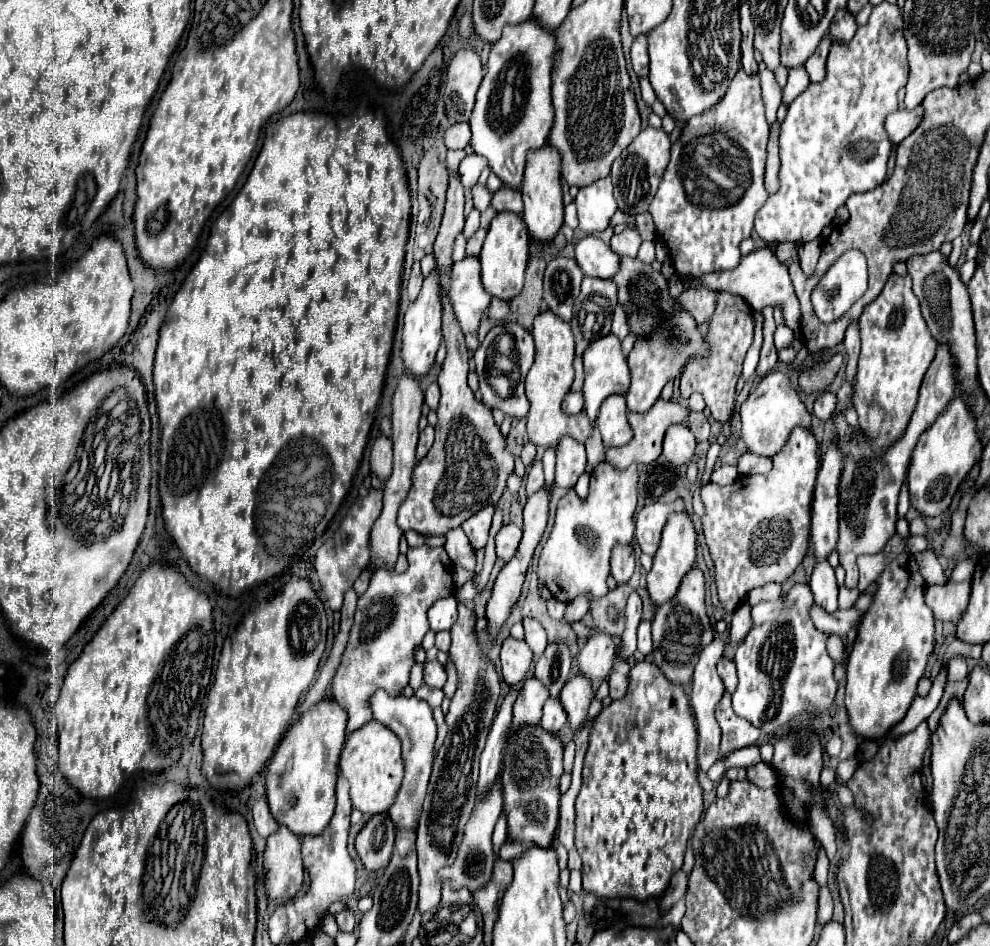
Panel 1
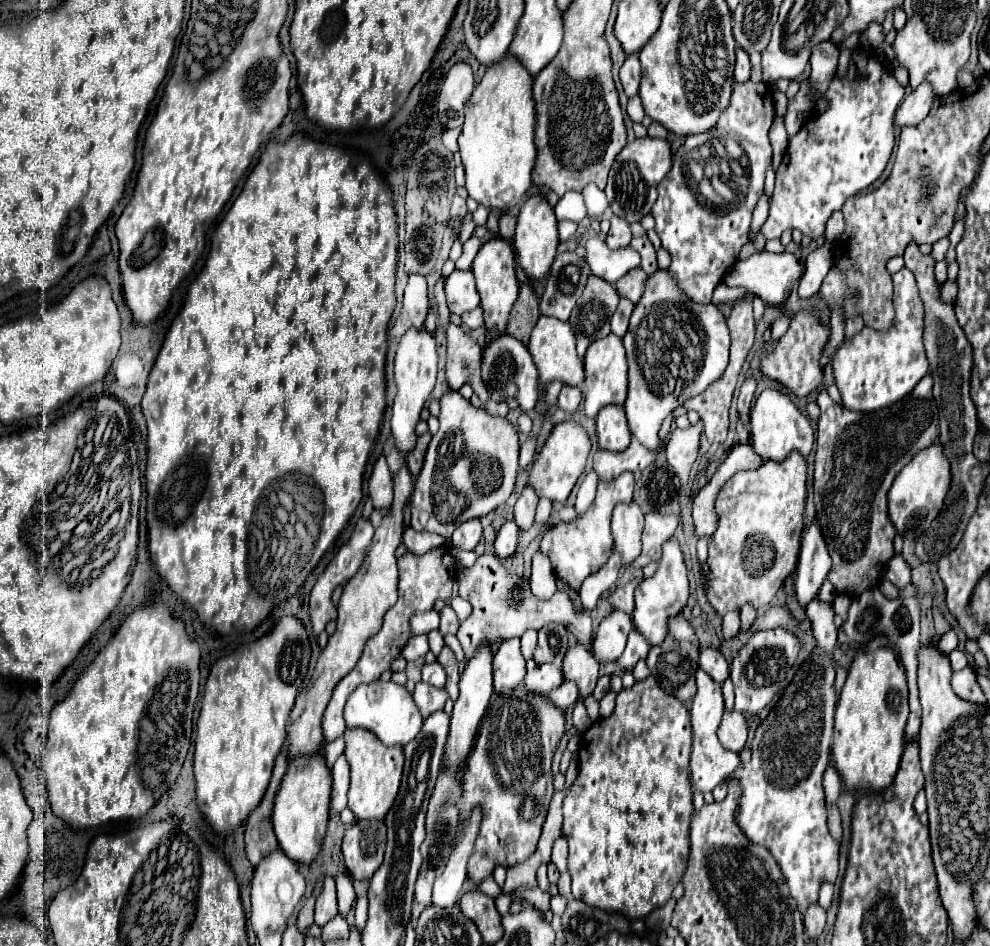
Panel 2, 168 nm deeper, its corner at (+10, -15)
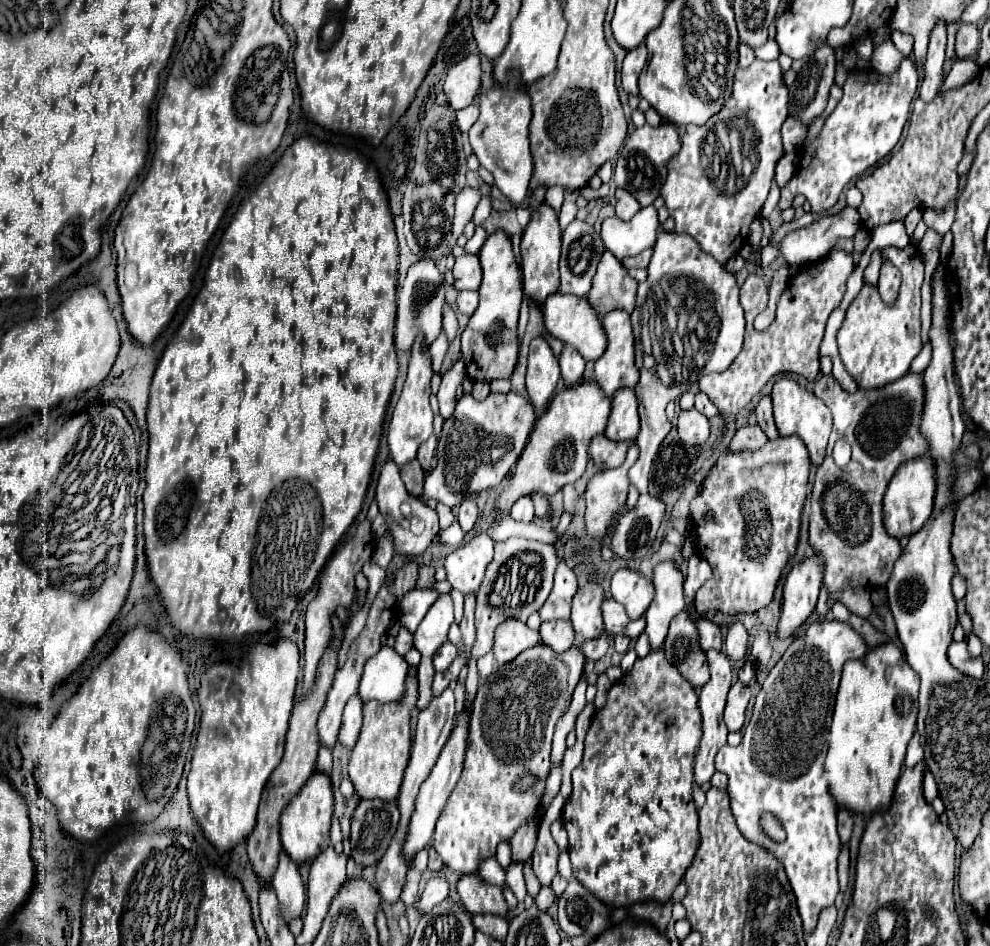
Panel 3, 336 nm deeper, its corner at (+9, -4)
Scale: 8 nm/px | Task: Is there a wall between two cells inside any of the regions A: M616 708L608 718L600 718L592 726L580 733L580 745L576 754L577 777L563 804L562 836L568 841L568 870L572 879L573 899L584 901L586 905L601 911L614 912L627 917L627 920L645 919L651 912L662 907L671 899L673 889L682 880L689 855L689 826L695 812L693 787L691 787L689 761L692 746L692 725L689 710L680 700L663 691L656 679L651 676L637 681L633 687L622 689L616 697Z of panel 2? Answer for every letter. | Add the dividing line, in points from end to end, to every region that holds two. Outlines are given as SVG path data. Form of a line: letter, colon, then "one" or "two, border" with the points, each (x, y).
A: one

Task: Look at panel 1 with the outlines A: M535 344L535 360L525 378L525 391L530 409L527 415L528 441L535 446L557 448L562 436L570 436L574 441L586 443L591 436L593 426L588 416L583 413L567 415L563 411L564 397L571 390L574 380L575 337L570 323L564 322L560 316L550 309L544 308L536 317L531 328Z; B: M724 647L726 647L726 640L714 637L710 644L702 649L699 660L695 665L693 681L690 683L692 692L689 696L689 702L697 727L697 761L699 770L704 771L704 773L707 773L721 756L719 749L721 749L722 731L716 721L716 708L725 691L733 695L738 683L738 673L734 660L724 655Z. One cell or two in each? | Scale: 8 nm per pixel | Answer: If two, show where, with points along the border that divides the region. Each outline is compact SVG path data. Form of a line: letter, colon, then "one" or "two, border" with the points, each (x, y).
A: one
B: two, border (723, 654), (716, 663), (716, 670), (725, 690)

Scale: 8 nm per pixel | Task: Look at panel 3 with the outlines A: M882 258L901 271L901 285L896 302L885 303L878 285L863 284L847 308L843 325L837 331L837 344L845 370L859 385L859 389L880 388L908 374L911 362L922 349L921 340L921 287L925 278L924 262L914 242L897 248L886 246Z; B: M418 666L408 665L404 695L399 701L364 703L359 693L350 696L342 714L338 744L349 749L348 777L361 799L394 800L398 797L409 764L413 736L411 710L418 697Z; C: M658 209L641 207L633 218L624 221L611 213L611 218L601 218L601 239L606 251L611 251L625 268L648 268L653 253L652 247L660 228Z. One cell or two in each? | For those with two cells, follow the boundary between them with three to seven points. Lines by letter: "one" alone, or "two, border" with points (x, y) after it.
A: one
B: two, border (364, 703), (363, 720), (357, 739), (350, 751)
C: two, border (651, 248), (646, 247), (634, 255), (627, 255), (621, 259)

